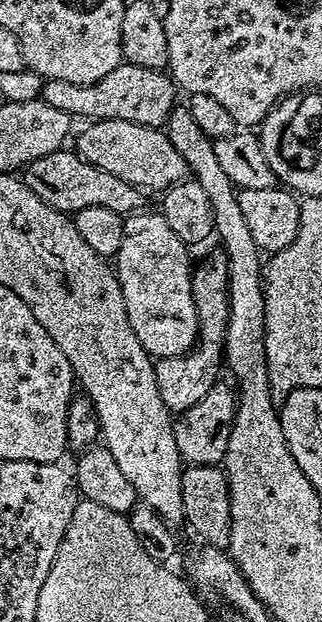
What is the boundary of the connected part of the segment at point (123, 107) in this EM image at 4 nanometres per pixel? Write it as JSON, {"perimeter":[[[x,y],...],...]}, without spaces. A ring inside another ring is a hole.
{"perimeter":[[[123,62],[114,69],[107,72],[101,79],[93,83],[75,83],[63,81],[61,78],[44,80],[40,96],[47,104],[56,106],[73,117],[78,115],[85,116],[85,119],[121,119],[131,120],[137,124],[149,124],[151,127],[164,126],[168,116],[174,110],[176,101],[175,91],[177,92],[174,80],[162,70],[147,66],[139,66],[136,63]]]}

